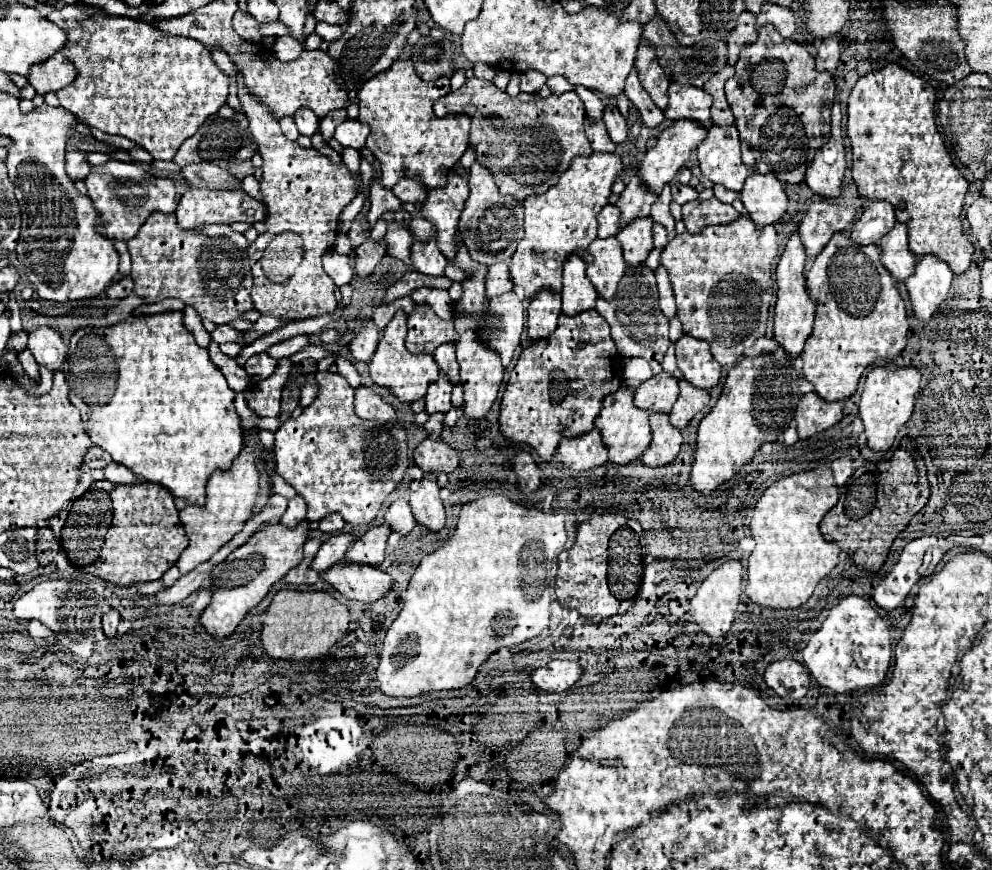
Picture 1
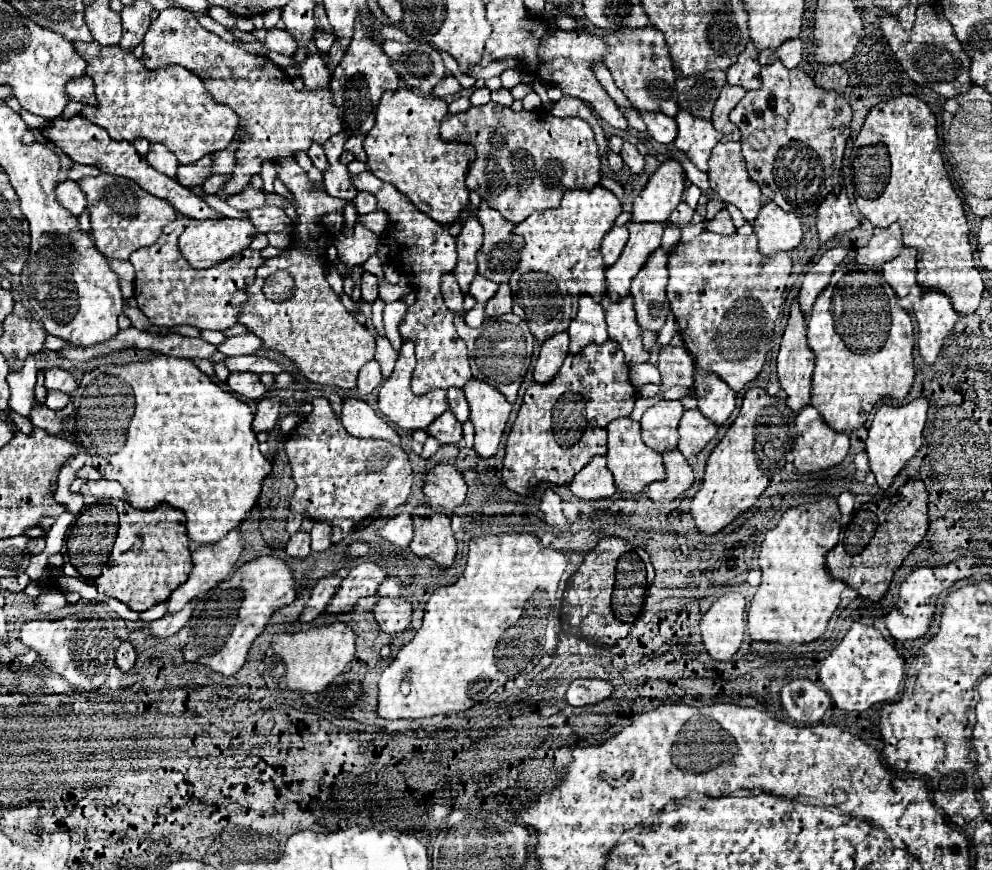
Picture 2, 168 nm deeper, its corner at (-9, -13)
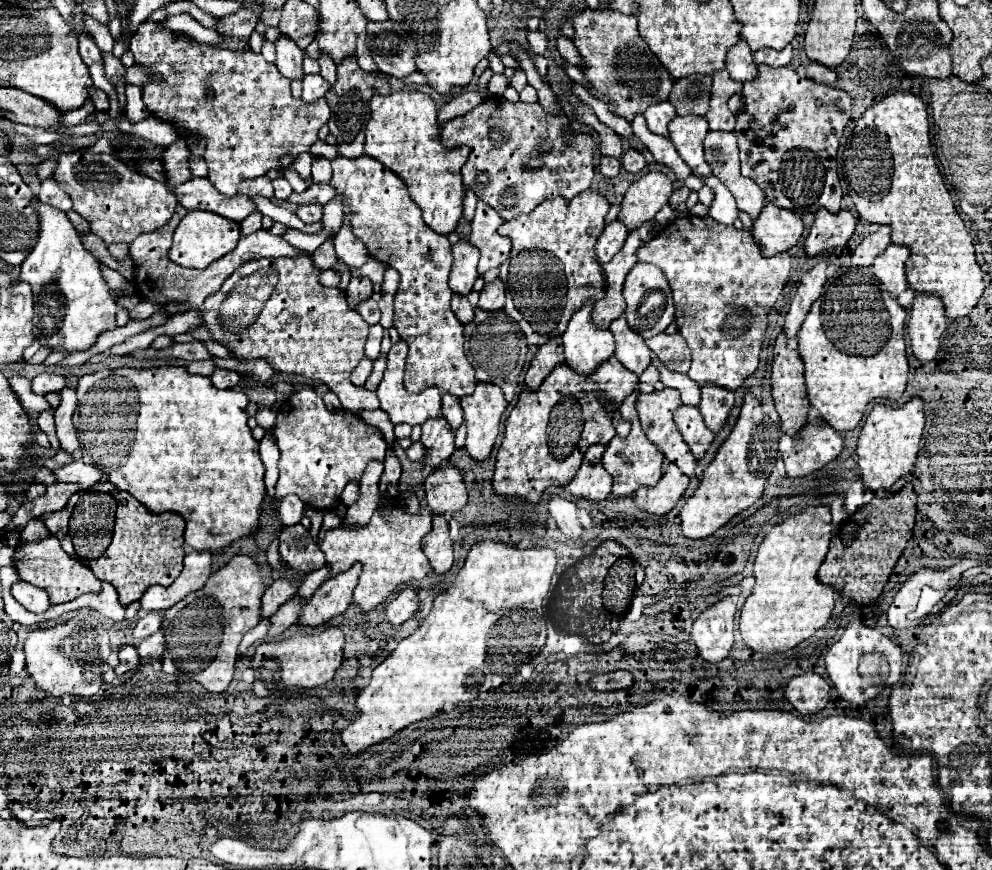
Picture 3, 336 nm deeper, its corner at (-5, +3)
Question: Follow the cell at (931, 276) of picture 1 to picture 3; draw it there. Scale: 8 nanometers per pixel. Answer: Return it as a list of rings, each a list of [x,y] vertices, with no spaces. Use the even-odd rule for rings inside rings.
[[[916,294],[908,320],[908,336],[918,362],[926,364],[936,360],[940,350],[940,338],[946,332],[946,326],[948,324],[942,300],[936,296]]]

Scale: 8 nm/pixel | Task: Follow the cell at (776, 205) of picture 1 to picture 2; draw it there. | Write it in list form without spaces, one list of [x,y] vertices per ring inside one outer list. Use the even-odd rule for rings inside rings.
[[[772,200],[760,208],[752,226],[764,256],[772,256],[780,250],[794,250],[802,240],[802,224],[798,216],[794,212],[784,212]]]

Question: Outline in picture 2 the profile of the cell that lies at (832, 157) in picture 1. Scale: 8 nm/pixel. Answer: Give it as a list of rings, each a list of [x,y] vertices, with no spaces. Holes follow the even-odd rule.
[[[844,188],[838,194],[830,192],[820,202],[818,220],[816,220],[820,244],[824,244],[834,234],[842,234],[842,232],[854,228],[856,224],[858,224],[858,220],[854,218],[854,214],[850,210],[850,200],[848,200]]]

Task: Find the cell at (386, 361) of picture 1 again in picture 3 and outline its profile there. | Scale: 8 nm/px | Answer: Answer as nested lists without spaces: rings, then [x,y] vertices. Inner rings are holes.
[[[398,342],[390,348],[388,352],[388,368],[384,372],[384,378],[376,390],[376,396],[380,400],[380,408],[390,416],[392,424],[424,424],[428,418],[438,418],[440,416],[440,404],[442,404],[442,398],[440,398],[440,392],[438,388],[428,388],[428,392],[422,392],[422,394],[408,394],[404,384],[402,384],[402,374],[404,374],[404,362],[406,362],[406,346],[404,342]]]

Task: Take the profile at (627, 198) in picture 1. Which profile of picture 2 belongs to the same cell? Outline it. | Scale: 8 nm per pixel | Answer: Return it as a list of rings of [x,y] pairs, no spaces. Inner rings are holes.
[[[628,220],[626,228],[630,230],[630,238],[616,264],[606,270],[608,296],[612,300],[618,300],[630,292],[630,280],[644,266],[648,254],[660,248],[660,238],[664,230],[662,222],[634,222],[634,220]]]

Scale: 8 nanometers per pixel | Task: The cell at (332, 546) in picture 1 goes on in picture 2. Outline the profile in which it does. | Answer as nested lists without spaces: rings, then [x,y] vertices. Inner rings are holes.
[[[338,572],[320,578],[320,580],[312,586],[312,596],[310,596],[310,600],[308,600],[308,604],[306,604],[306,608],[304,608],[302,616],[300,616],[300,620],[302,620],[302,622],[310,622],[310,620],[314,620],[320,612],[324,612],[326,606],[328,606],[328,602],[330,602],[330,598],[332,598],[334,592],[338,590],[340,582],[342,582],[342,576],[340,576]]]

